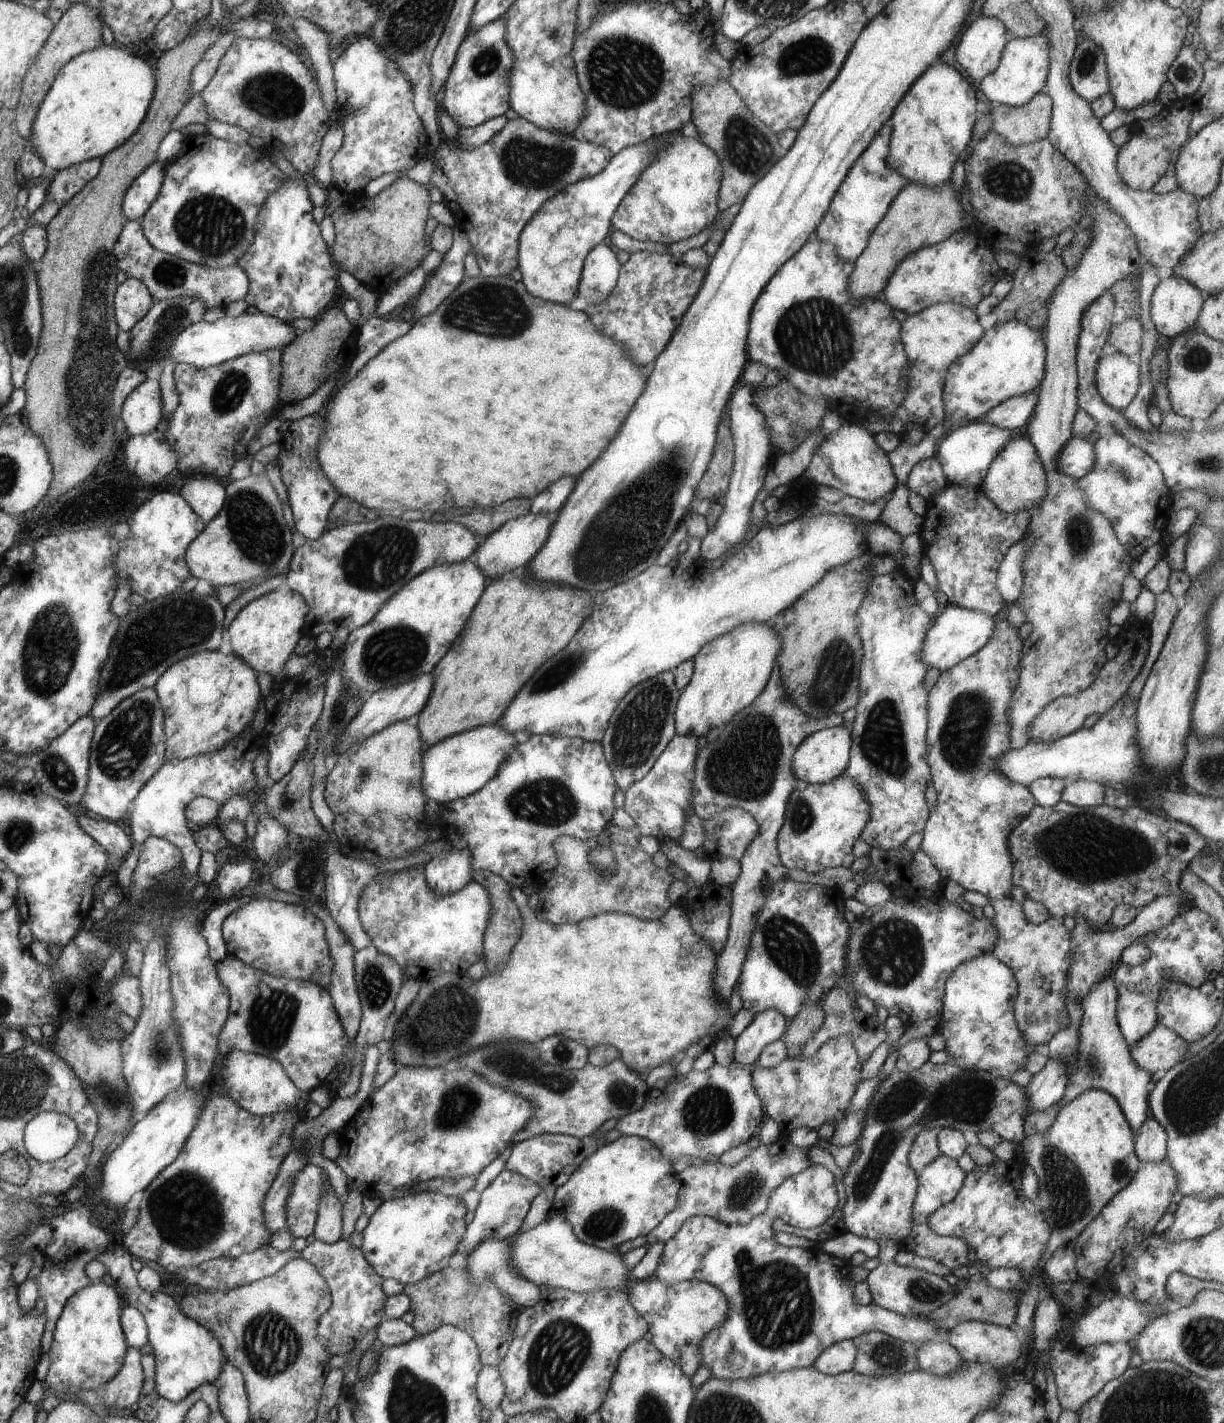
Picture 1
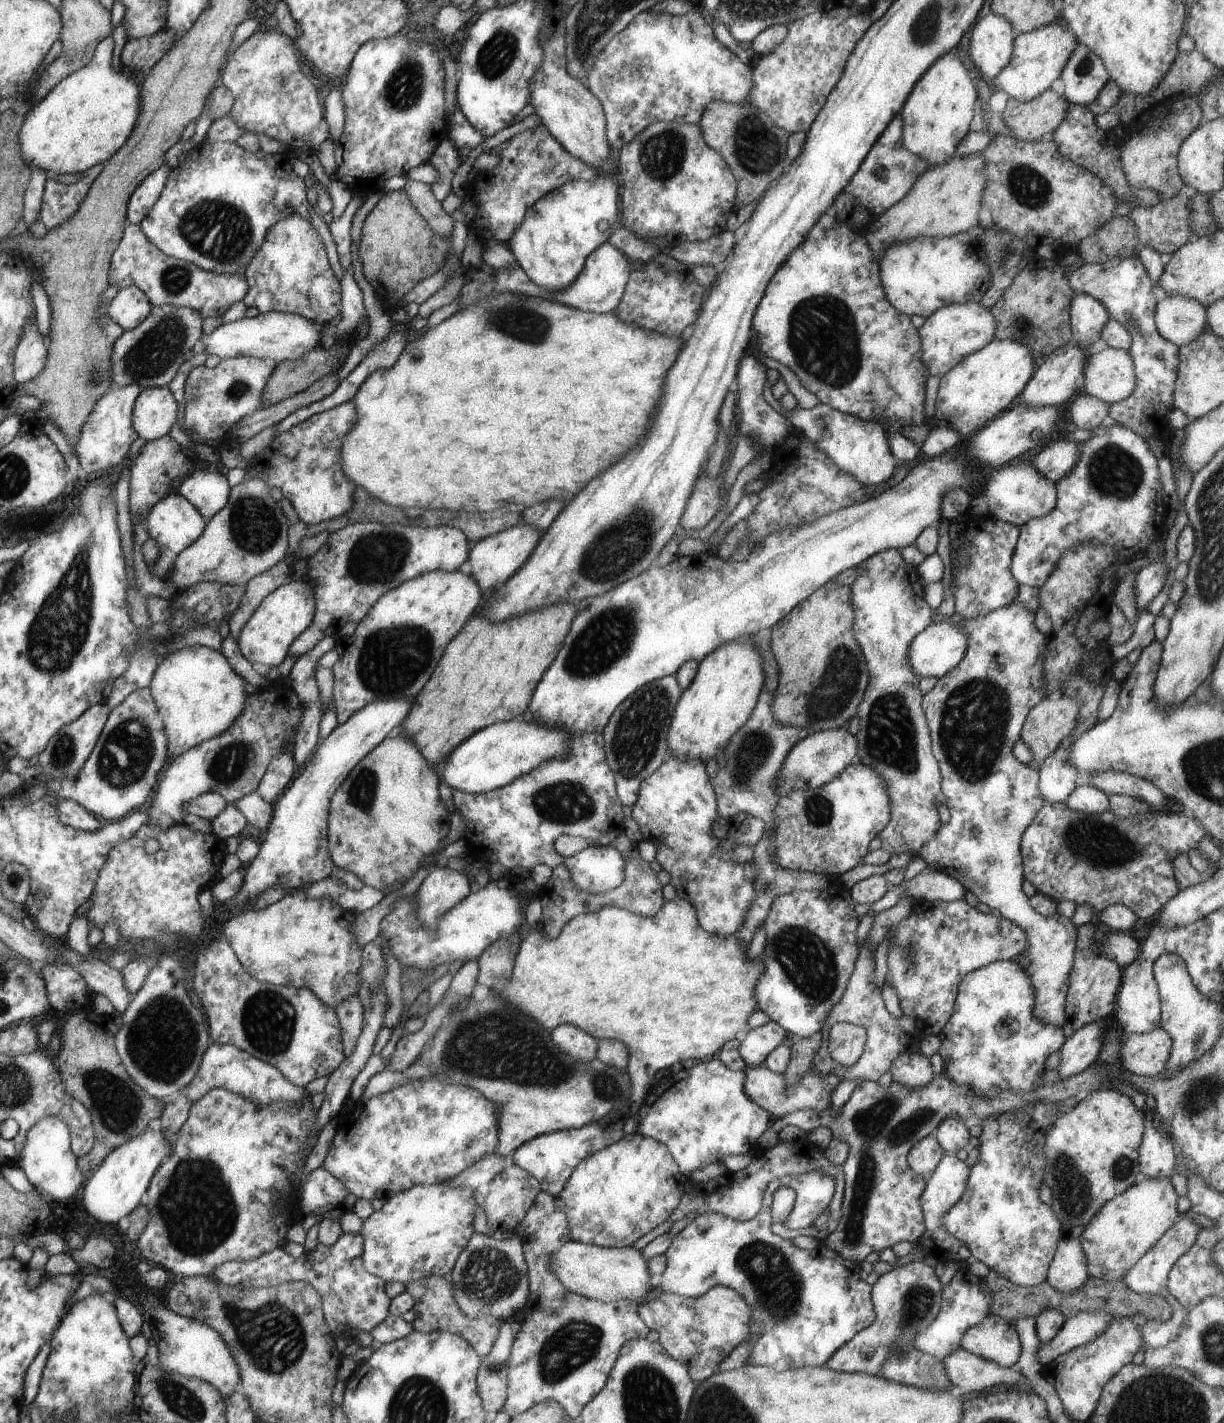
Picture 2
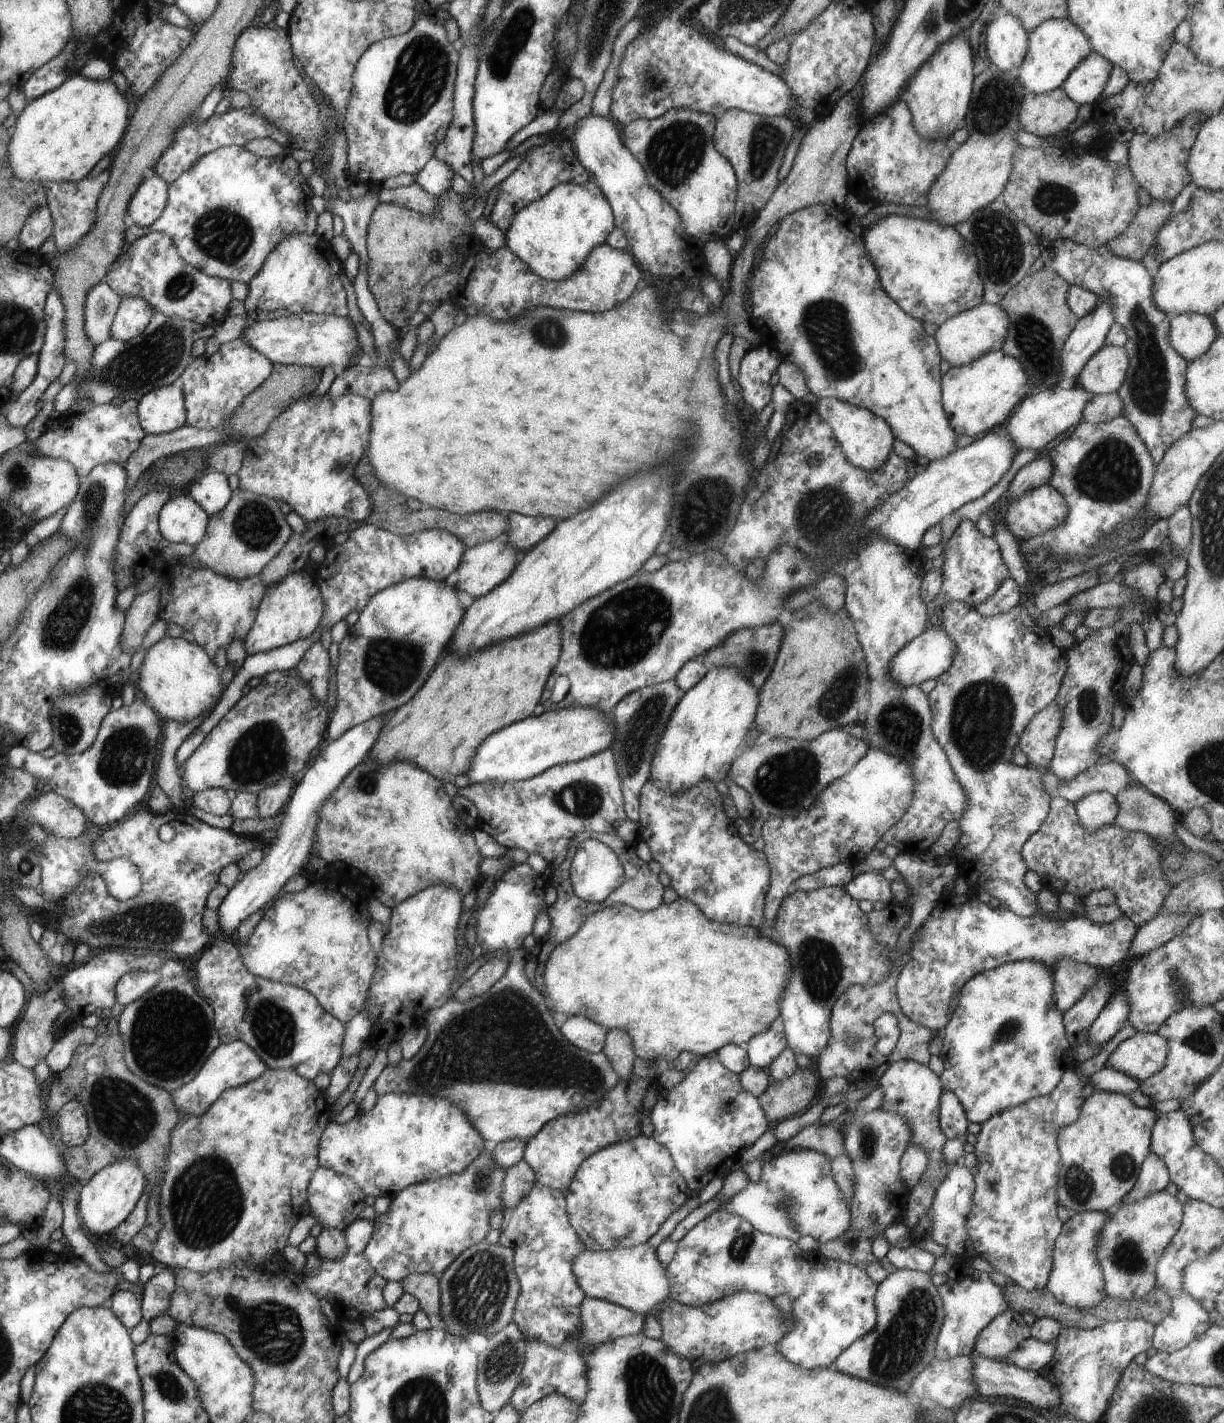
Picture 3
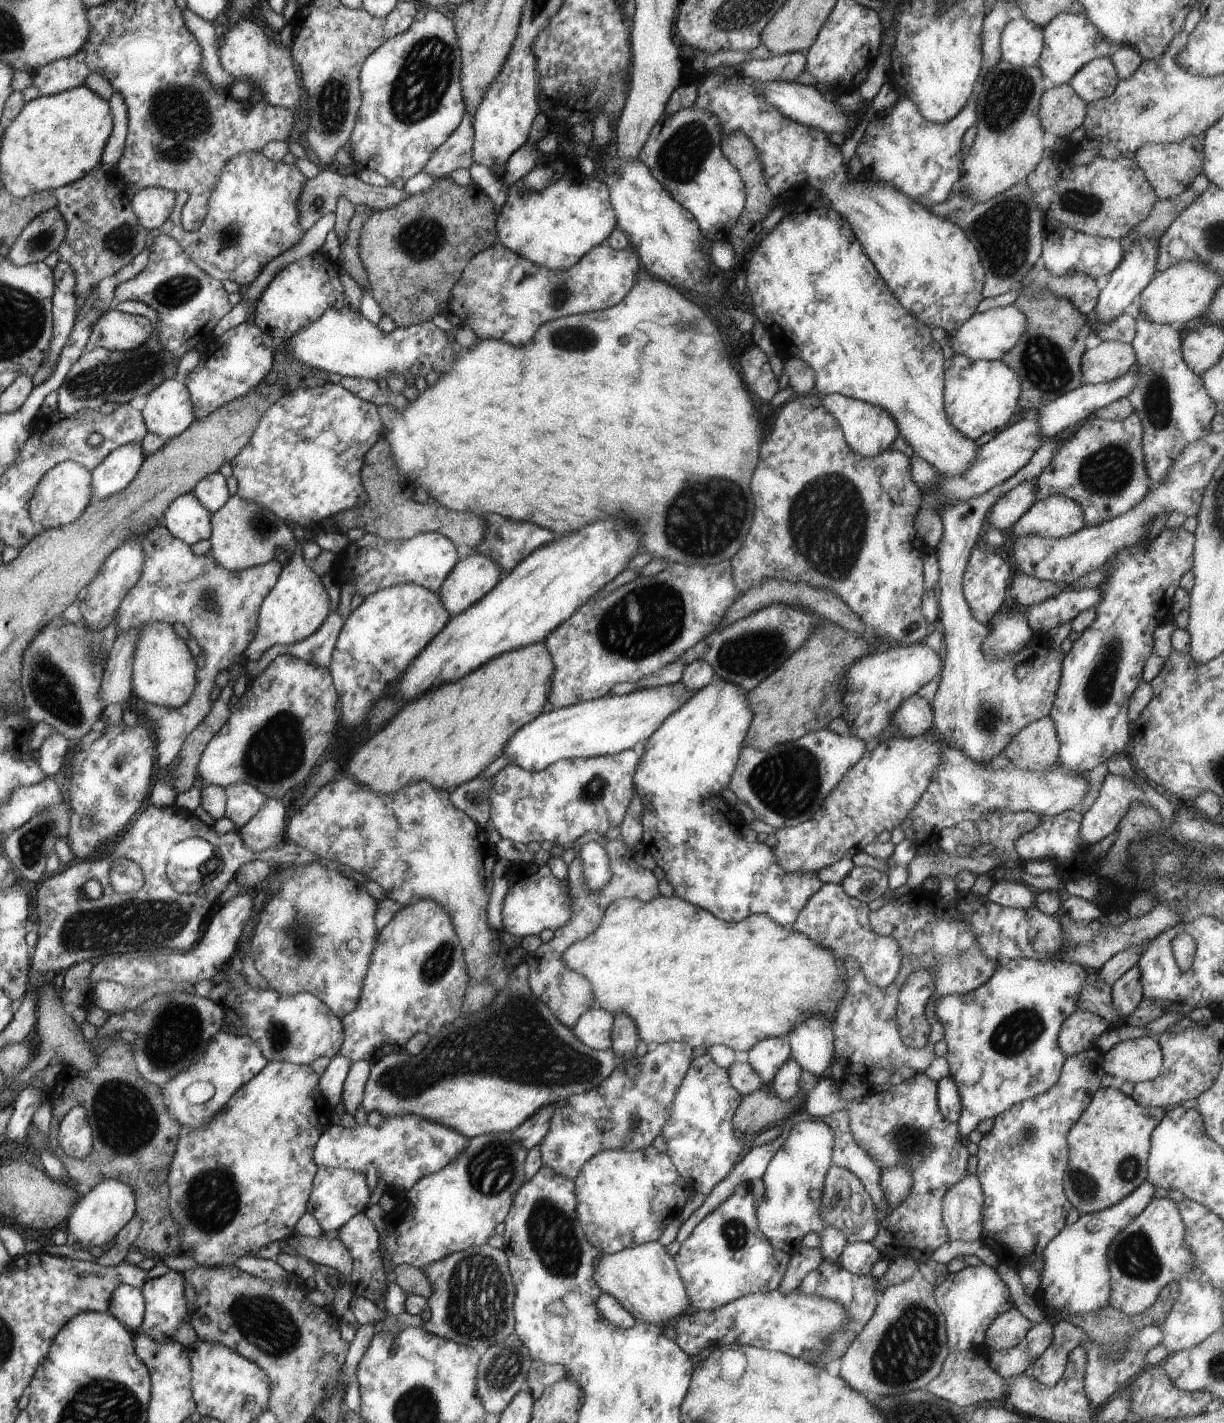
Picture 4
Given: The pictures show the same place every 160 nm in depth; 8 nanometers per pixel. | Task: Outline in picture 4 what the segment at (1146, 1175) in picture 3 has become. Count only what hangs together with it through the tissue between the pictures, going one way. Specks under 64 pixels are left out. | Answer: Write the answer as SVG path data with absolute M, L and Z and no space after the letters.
M1144 1181L1132 1194L1123 1198L1118 1204L1110 1208L1081 1215L1079 1220L1071 1226L1065 1227L1044 1247L1041 1266L1041 1282L1038 1284L1038 1295L1042 1296L1043 1307L1050 1306L1056 1310L1064 1310L1074 1314L1089 1313L1109 1306L1111 1293L1111 1274L1108 1266L1108 1249L1116 1235L1132 1222L1153 1199L1157 1188L1150 1181Z

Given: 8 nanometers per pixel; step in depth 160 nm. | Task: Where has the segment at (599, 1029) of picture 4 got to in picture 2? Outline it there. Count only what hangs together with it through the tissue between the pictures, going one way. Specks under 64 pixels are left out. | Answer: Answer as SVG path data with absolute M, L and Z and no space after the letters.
M575 1024L558 1026L556 1030L552 1030L550 1036L557 1049L577 1061L590 1062L597 1057L599 1039Z

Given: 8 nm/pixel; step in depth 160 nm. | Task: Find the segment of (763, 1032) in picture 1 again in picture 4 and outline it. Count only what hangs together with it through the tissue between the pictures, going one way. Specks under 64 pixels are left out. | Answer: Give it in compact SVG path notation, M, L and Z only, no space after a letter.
M770 1037L755 1044L748 1054L748 1062L768 1088L780 1067L791 1057L791 1048L786 1037Z

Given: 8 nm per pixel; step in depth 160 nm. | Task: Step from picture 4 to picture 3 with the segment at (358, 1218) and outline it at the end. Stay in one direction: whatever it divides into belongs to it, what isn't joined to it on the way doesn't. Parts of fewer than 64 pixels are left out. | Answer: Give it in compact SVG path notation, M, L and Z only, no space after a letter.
M356 1219L343 1230L347 1239L348 1250L342 1261L322 1259L320 1273L314 1277L307 1275L304 1268L298 1272L314 1294L332 1304L333 1310L339 1315L341 1320L352 1319L360 1321L369 1314L386 1308L386 1303L383 1299L383 1288L388 1280L383 1275L378 1274L368 1258L365 1257L368 1241L371 1240L374 1232L375 1223L373 1221Z

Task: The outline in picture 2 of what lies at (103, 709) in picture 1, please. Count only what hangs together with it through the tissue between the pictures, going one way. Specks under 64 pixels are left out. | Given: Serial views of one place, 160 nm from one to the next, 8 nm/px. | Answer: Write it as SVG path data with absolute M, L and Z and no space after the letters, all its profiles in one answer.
M178 608L170 610L171 616L162 623L152 623L149 630L144 633L140 632L141 638L139 646L136 652L131 656L131 662L129 668L122 677L117 678L114 681L113 689L108 695L106 703L110 710L120 705L125 701L128 696L140 689L146 689L151 685L152 677L155 674L156 667L162 662L163 658L168 653L180 650L184 647L191 647L196 645L207 646L214 650L220 650L222 644L222 638L218 631L214 631L211 628L200 626L197 622L194 622L190 615L184 609Z

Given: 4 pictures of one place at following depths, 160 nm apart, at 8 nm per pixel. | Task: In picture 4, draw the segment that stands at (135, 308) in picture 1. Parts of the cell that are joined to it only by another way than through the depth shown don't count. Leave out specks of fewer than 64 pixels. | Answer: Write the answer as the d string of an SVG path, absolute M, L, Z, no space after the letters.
M116 308L106 310L94 325L85 350L106 349L130 353L146 345L152 333L151 319L123 313Z

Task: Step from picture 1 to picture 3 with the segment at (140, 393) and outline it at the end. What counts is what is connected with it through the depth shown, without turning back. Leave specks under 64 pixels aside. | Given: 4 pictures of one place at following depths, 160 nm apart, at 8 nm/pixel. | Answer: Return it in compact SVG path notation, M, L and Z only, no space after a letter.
M172 384L146 393L137 404L140 426L146 433L164 434L183 428L187 408L182 389Z

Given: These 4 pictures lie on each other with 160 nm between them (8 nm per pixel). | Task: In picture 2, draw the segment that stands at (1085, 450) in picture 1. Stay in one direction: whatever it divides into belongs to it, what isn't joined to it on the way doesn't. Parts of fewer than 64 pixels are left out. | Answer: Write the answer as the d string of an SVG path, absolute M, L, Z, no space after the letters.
M1074 436L1071 442L1059 437L1052 438L1041 452L1036 454L1033 467L1048 480L1057 483L1076 464L1080 454L1078 439L1080 436Z

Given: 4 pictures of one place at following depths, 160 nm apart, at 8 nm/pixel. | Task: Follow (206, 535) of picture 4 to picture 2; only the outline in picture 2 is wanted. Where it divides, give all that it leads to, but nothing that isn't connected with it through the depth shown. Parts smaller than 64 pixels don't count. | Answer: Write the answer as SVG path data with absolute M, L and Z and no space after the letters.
M173 491L164 497L158 505L155 505L144 520L144 526L150 536L156 540L160 547L160 558L149 569L160 578L167 578L167 574L175 564L176 557L187 549L194 541L198 540L207 526L207 519L202 512L187 498L180 496L180 493Z

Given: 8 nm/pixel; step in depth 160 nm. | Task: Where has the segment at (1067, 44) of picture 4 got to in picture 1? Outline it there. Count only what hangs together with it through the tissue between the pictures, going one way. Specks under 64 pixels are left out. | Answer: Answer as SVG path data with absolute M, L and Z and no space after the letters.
M1044 34L1020 38L1015 37L1004 47L1000 64L992 74L985 76L980 82L980 90L991 101L1002 105L1020 107L1027 105L1042 88L1047 85L1049 73L1049 42Z

